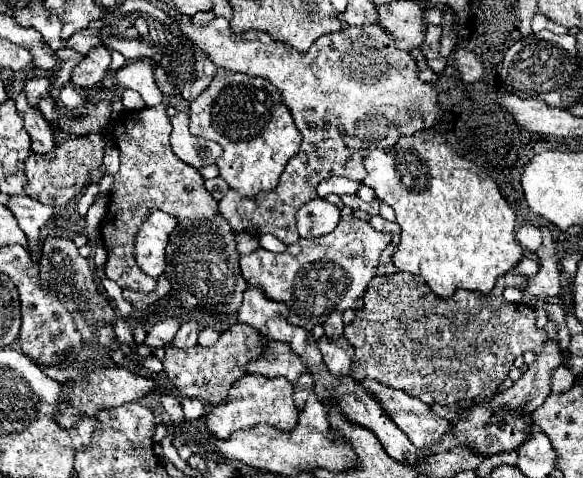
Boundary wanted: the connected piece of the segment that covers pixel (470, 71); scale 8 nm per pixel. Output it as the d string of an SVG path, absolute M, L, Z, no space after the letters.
M462 47L454 49L454 61L458 65L462 81L466 81L466 83L476 83L484 75L482 61L478 59L478 55L474 55L468 49L462 49Z

